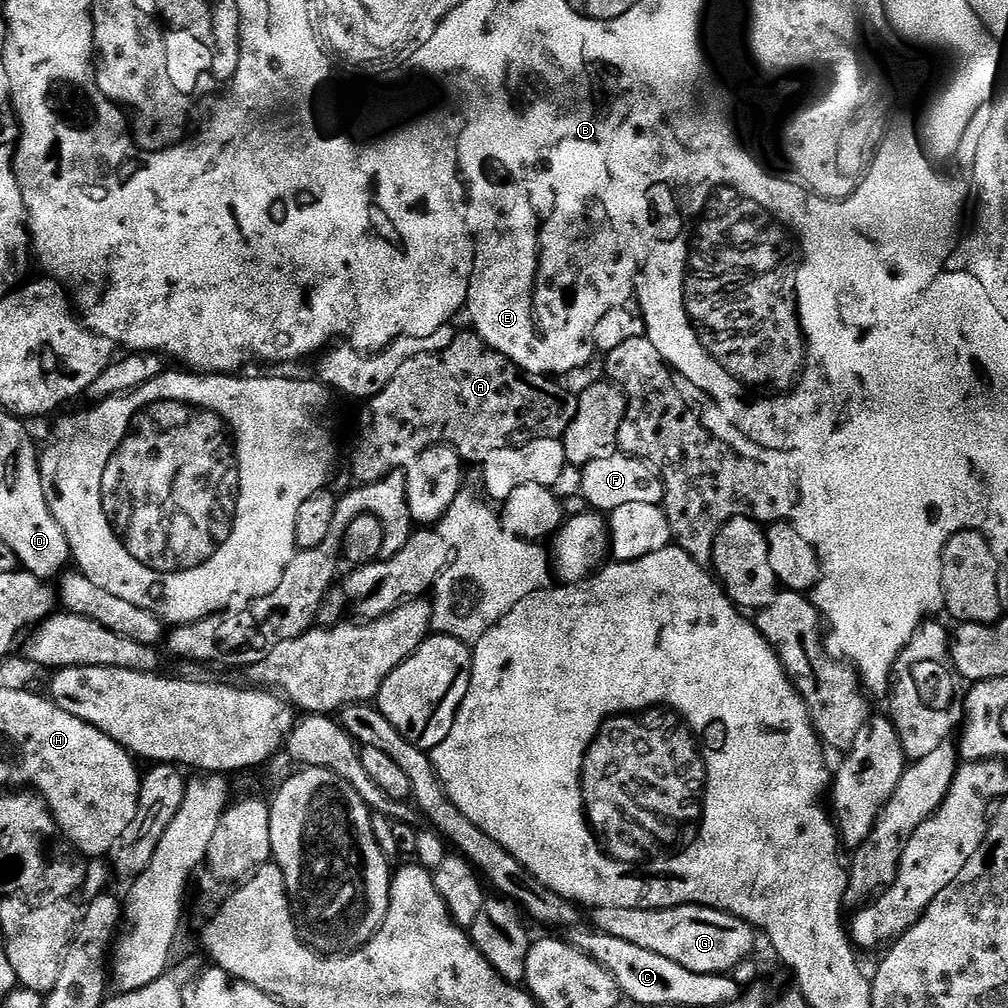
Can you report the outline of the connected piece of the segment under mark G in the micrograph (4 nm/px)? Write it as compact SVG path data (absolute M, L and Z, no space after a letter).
M683 904L677 908L593 908L591 927L598 932L605 932L614 938L622 938L622 942L634 942L634 946L642 946L642 950L650 950L654 954L662 954L662 958L670 958L670 962L678 962L678 966L686 966L686 970L694 970L694 974L732 974L740 964L749 959L748 956L756 948L756 940L752 925L731 916L729 912L720 912L717 908L704 908L700 904Z

